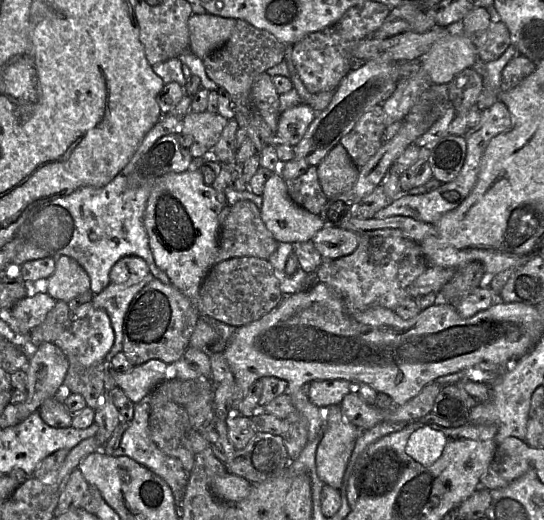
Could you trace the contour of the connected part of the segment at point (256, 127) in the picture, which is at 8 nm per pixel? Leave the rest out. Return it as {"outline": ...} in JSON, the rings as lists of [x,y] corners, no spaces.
{"outline":[[[236,19],[235,27],[228,41],[203,59],[207,76],[218,87],[226,90],[234,105],[234,119],[238,126],[246,130],[247,137],[253,143],[257,153],[270,143],[273,133],[253,102],[252,86],[255,78],[284,59],[285,46],[270,32],[254,27],[242,19]]]}

